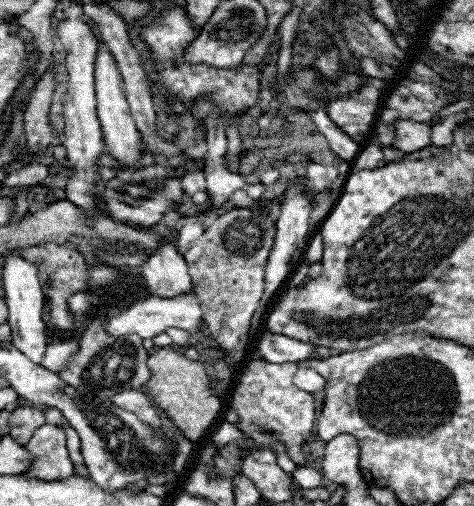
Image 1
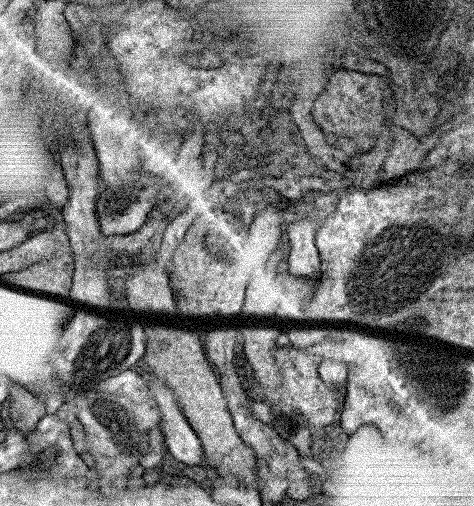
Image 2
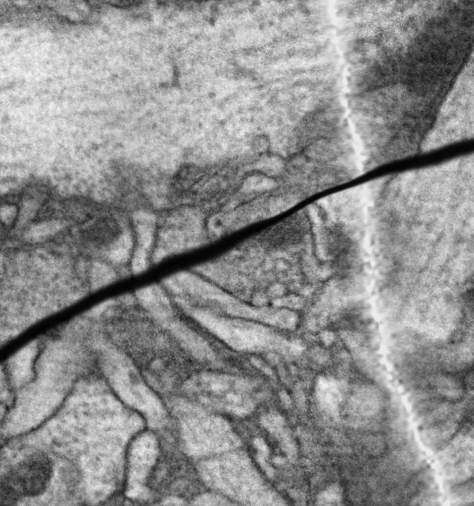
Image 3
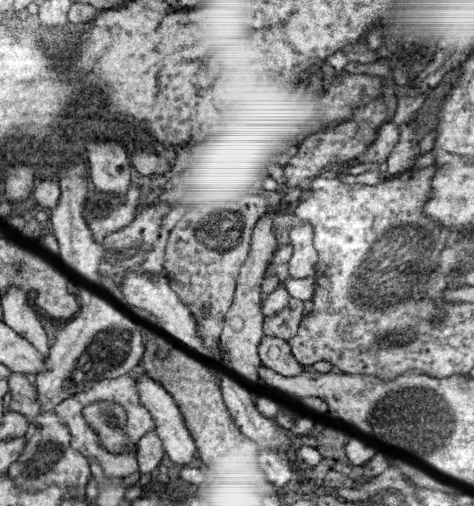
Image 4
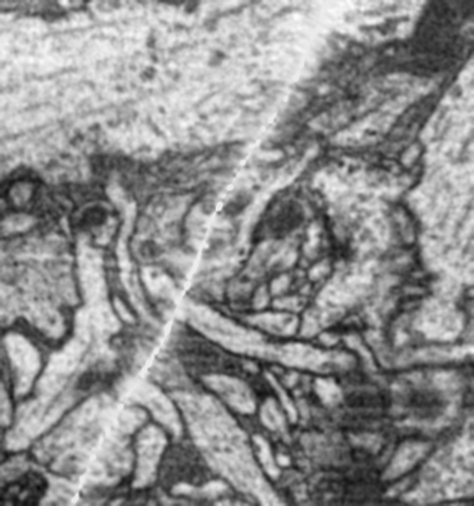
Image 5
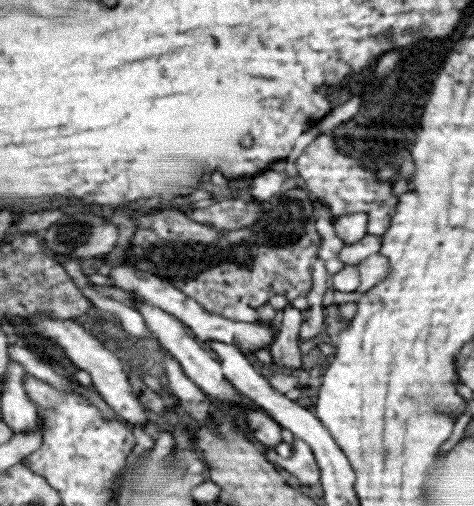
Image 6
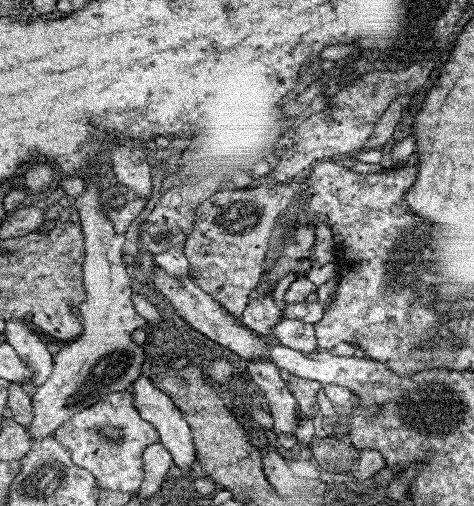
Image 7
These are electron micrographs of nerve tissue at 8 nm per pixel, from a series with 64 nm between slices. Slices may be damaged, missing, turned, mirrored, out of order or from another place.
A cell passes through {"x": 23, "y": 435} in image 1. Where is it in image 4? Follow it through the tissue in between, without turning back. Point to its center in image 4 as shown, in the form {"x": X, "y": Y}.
{"x": 25, "y": 399}

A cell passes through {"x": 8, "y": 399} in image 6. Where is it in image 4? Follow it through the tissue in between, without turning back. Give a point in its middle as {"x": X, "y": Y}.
{"x": 18, "y": 314}

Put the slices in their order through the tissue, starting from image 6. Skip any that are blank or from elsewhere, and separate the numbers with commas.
6, 3, 5, 7, 4, 2, 1

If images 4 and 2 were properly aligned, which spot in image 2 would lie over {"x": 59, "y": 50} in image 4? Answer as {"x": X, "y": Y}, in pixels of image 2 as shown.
{"x": 54, "y": 52}

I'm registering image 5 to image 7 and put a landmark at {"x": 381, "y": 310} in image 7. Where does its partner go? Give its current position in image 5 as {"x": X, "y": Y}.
{"x": 369, "y": 295}

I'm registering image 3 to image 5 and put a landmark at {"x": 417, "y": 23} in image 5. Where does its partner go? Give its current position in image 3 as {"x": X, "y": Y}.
{"x": 410, "y": 30}

